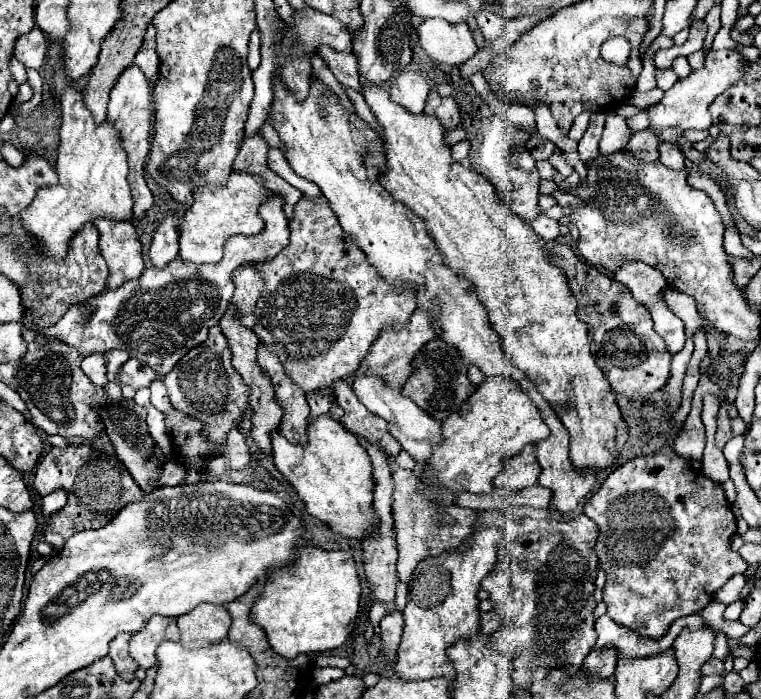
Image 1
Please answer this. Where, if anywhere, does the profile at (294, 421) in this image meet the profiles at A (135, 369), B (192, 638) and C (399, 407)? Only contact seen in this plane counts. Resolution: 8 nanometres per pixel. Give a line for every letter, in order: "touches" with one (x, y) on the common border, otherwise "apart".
A: apart
B: apart
C: apart

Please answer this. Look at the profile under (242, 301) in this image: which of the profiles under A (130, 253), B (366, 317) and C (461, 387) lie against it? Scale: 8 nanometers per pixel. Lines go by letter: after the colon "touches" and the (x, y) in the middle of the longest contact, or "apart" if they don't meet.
A: apart
B: touches (259, 295)
C: apart

